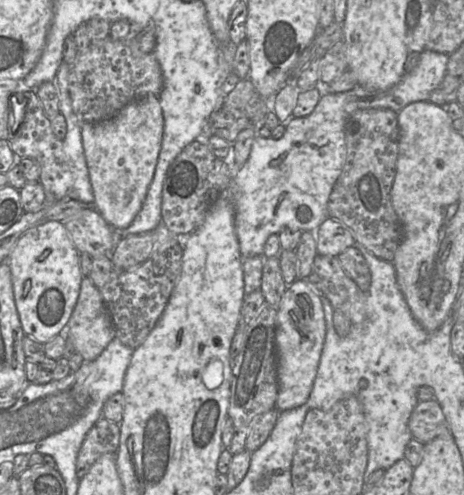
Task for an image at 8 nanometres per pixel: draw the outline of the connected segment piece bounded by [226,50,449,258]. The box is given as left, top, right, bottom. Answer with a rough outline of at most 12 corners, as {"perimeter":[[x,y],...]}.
{"perimeter":[[447,54],[388,90],[324,94],[282,138],[257,136],[226,193],[243,258],[317,230],[360,109],[428,101]]}

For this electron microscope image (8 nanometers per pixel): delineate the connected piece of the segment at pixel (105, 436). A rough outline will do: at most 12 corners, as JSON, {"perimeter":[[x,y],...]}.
{"perimeter":[[101,417],[76,459],[79,479],[103,454],[116,454],[120,424]]}

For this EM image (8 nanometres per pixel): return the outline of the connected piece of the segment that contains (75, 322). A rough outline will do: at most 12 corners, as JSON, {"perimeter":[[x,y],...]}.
{"perimeter":[[90,277],[64,332],[84,361],[116,337]]}

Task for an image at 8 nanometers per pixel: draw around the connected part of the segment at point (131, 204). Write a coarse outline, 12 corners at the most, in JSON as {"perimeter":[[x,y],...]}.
{"perimeter":[[159,96],[81,126],[94,208],[141,210],[164,132]]}

